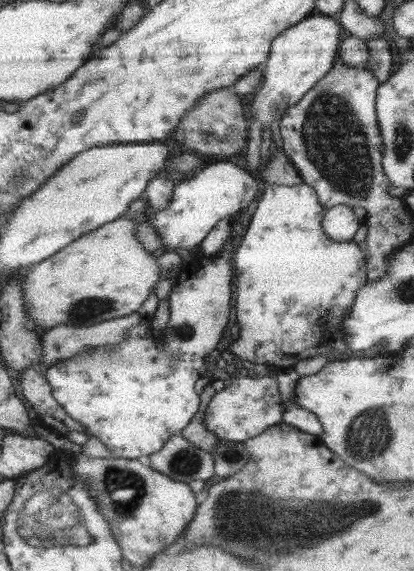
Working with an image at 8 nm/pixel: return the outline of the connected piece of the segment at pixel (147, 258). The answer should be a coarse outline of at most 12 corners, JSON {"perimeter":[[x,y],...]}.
{"perimeter":[[125,217],[24,277],[36,328],[127,316],[160,278]]}

